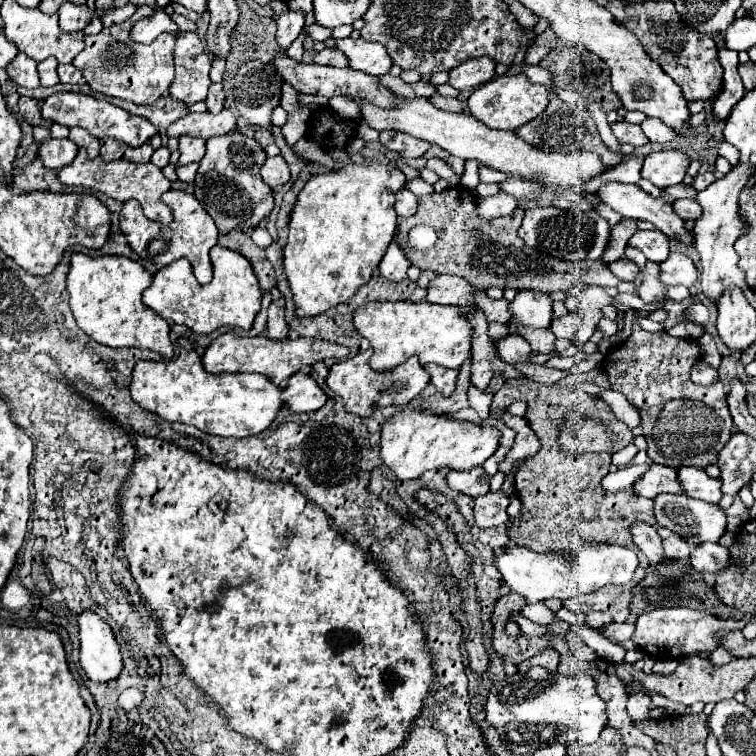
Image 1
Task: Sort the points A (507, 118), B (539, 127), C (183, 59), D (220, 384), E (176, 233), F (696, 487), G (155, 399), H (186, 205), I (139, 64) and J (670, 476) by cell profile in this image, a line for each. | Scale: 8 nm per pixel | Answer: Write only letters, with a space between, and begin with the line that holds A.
A
B
C
D G
E H
F
I
J

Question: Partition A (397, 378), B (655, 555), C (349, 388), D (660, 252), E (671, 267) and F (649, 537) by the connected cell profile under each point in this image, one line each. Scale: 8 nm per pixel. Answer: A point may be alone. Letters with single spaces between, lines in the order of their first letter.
A C
B F
D
E

